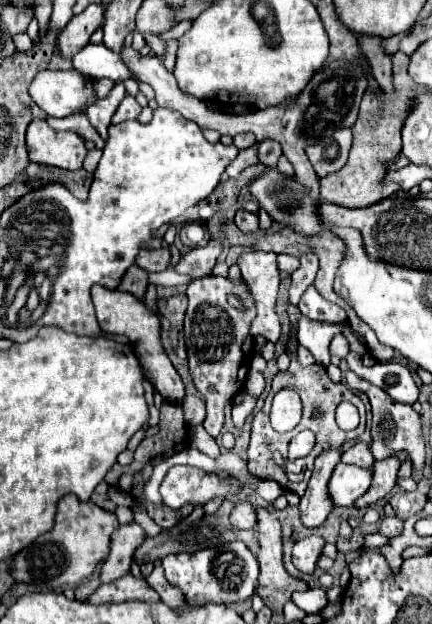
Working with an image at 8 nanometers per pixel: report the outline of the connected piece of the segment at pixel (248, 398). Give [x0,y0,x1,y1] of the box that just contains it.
[232,390,257,425]

